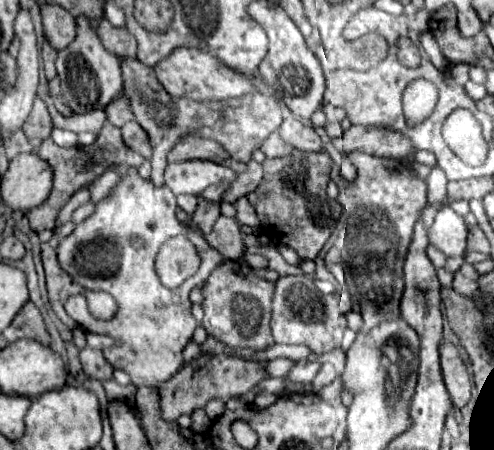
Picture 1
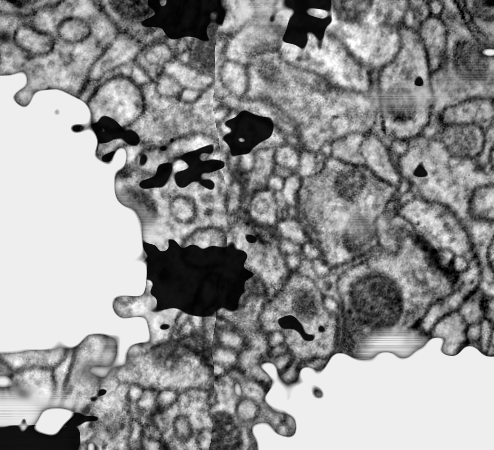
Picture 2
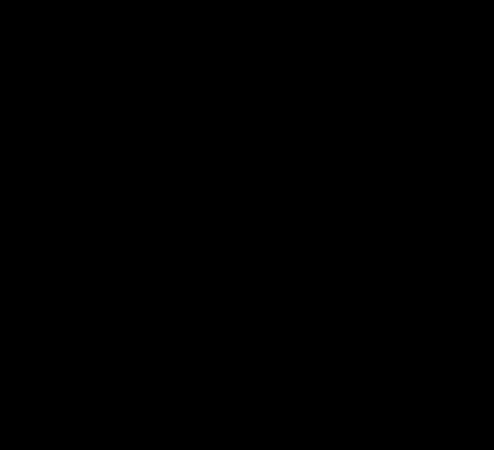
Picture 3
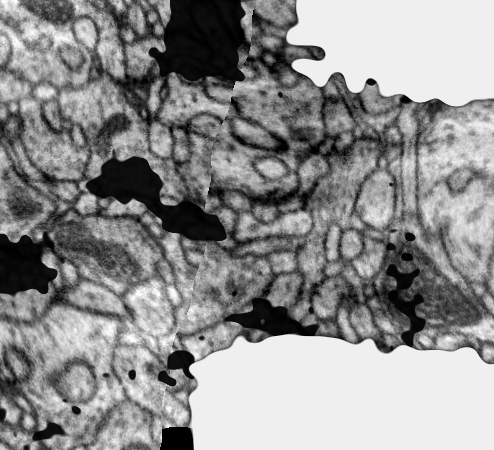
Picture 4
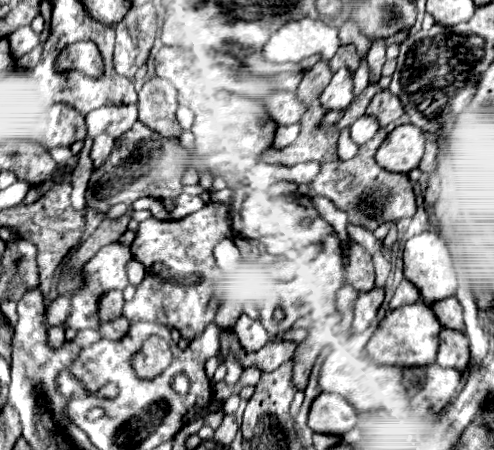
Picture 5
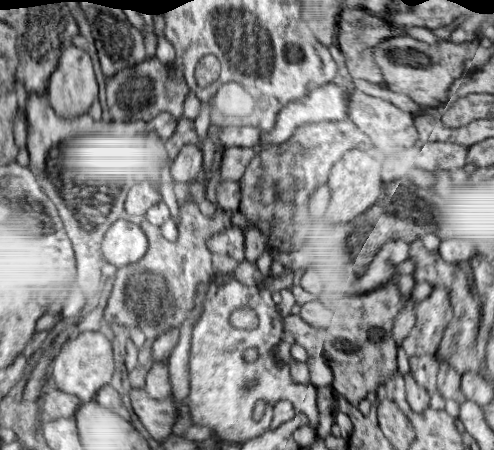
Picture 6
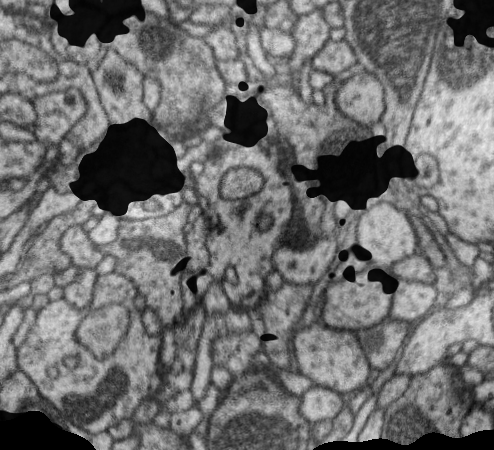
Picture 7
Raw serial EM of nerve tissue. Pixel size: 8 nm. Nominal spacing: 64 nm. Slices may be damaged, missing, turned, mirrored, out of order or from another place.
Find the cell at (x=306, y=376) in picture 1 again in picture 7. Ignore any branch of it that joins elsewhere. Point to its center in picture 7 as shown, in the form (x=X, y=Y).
(x=65, y=277)

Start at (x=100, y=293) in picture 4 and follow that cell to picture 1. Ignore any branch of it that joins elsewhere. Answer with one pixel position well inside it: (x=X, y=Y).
(x=305, y=138)

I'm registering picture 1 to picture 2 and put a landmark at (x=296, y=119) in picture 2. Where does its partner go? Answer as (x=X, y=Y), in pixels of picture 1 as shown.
(x=213, y=144)

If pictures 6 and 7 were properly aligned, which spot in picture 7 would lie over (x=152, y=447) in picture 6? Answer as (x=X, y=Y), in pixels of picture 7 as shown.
(x=319, y=303)

